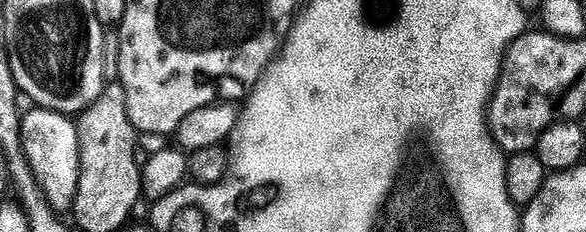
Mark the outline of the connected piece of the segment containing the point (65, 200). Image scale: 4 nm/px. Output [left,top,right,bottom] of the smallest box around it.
[19,105,79,212]

